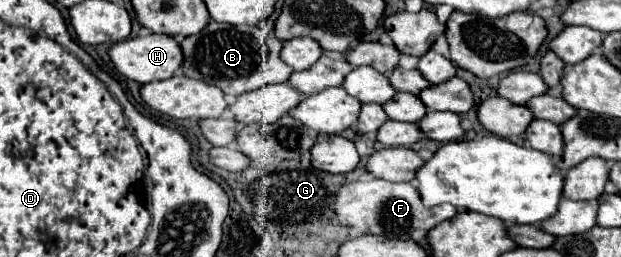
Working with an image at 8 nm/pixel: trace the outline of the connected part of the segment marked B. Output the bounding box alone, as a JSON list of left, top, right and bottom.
[180,22,294,96]

